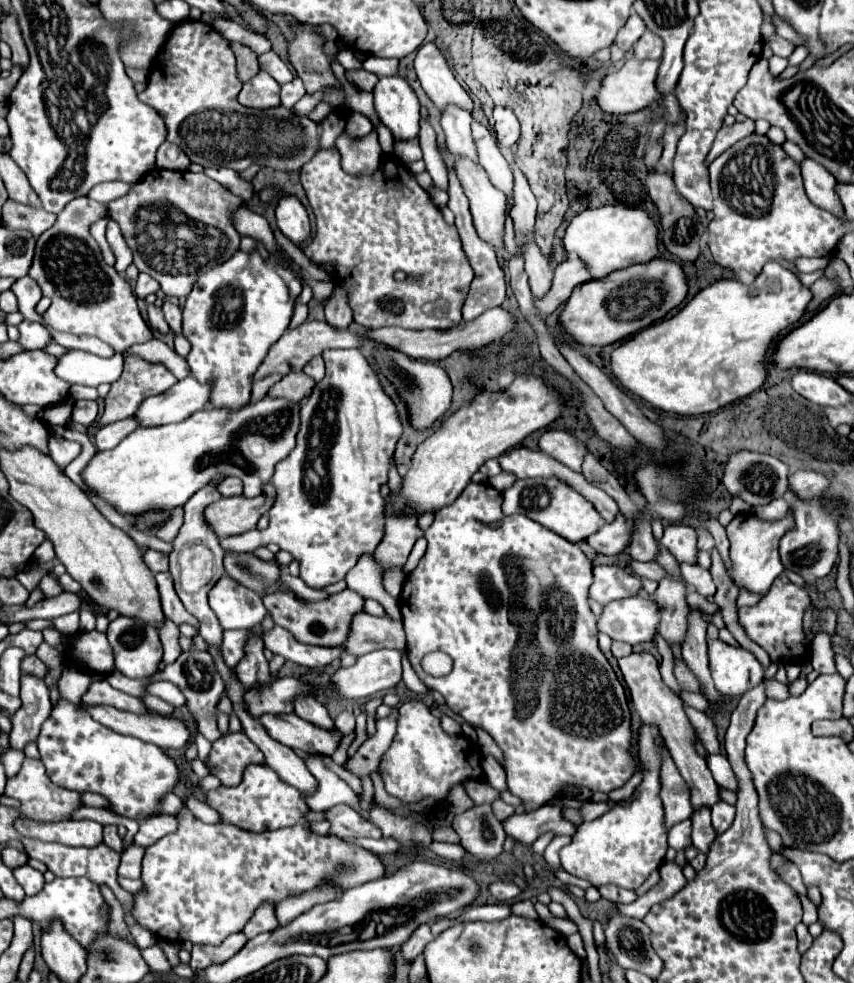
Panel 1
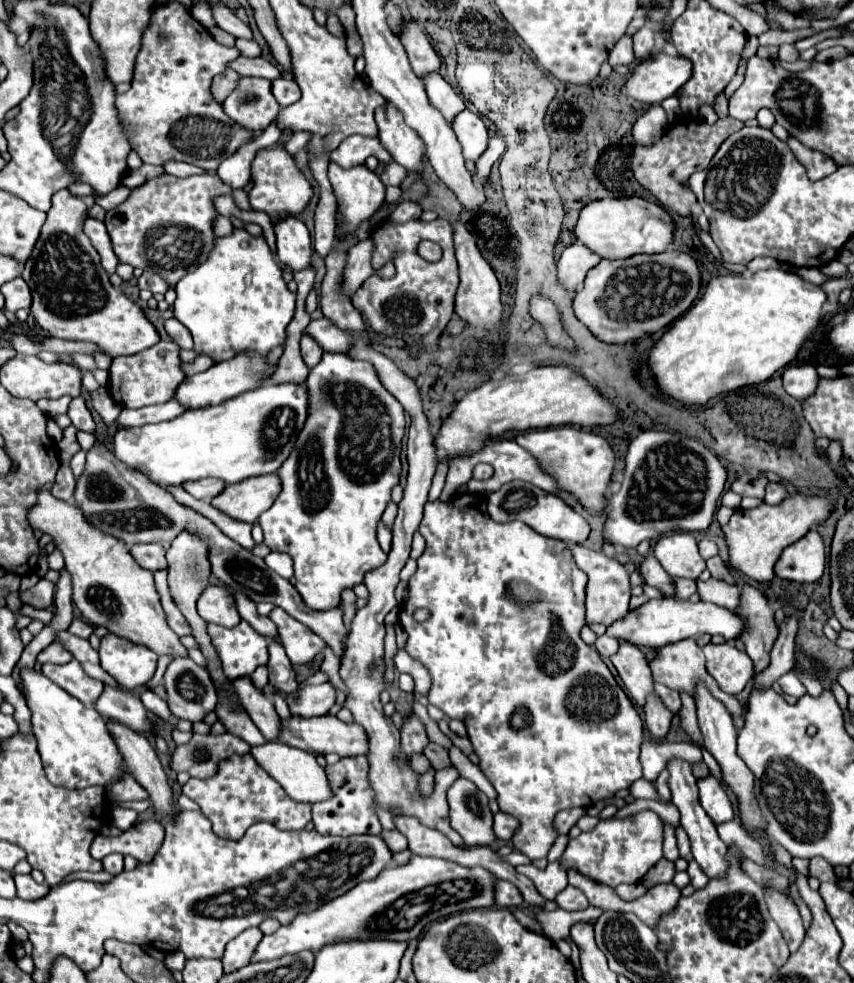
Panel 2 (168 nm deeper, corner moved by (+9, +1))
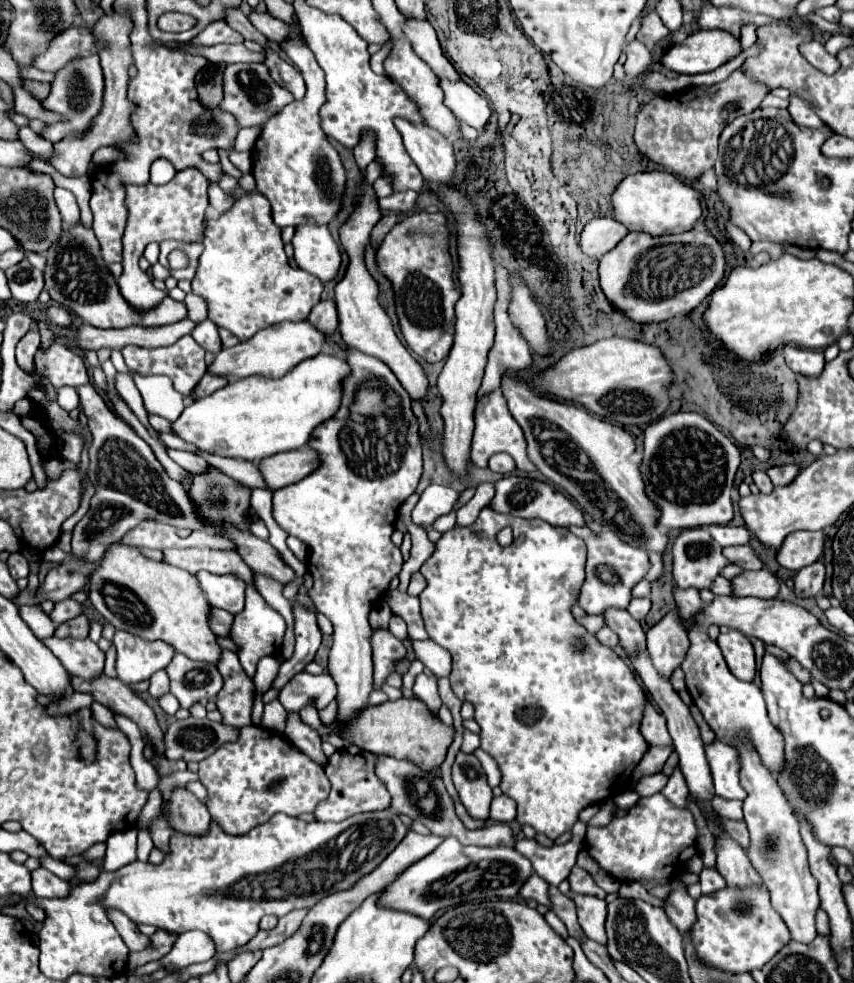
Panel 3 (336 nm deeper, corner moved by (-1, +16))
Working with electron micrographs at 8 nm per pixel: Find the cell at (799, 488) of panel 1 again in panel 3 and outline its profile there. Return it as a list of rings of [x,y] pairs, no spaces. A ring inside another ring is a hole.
[[[783,464],[783,466],[775,466],[775,468],[769,468],[767,474],[771,478],[771,482],[775,486],[787,486],[789,482],[795,480],[795,476],[799,474],[799,464]]]

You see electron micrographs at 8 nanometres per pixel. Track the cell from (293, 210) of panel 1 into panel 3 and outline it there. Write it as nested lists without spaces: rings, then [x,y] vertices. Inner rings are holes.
[[[303,224],[303,228],[297,228],[293,248],[295,264],[301,270],[313,274],[323,284],[337,276],[341,266],[341,252],[327,226],[319,228],[317,224]]]

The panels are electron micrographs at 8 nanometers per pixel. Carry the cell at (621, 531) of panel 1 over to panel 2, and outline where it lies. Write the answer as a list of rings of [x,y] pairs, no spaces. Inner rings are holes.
[[[643,431],[629,443],[625,477],[617,495],[609,499],[603,539],[615,547],[637,547],[643,539],[657,539],[671,531],[705,531],[723,493],[727,471],[703,443],[671,431]]]

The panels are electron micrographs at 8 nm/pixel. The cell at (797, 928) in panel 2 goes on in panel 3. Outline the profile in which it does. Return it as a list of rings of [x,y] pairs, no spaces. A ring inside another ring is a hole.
[[[751,748],[737,750],[741,756],[741,784],[747,790],[747,798],[743,800],[743,820],[751,838],[745,854],[769,890],[771,904],[787,924],[791,938],[795,942],[809,944],[817,936],[815,914],[821,900],[817,894],[817,880],[809,872],[807,848],[799,834],[799,822],[789,800],[777,786],[777,780],[771,776],[771,772],[767,772],[767,768],[763,768],[763,764],[759,764],[759,756],[755,756]]]

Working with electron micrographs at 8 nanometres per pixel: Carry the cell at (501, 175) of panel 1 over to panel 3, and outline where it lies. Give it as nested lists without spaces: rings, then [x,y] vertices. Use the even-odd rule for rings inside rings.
[[[439,76],[439,86],[443,88],[443,102],[445,106],[463,122],[467,122],[469,126],[473,126],[475,130],[483,130],[489,116],[491,116],[491,110],[489,110],[489,104],[487,100],[477,94],[467,82],[463,80],[447,80],[443,76]]]

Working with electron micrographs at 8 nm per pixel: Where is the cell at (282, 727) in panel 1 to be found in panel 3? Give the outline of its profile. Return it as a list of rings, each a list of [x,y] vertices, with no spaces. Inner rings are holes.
[[[399,698],[395,702],[387,700],[385,704],[371,706],[351,728],[347,728],[347,736],[351,736],[351,744],[385,756],[399,756],[415,762],[425,772],[439,768],[447,756],[447,750],[453,742],[455,728],[441,722],[439,716],[431,714],[431,710],[419,698]]]

